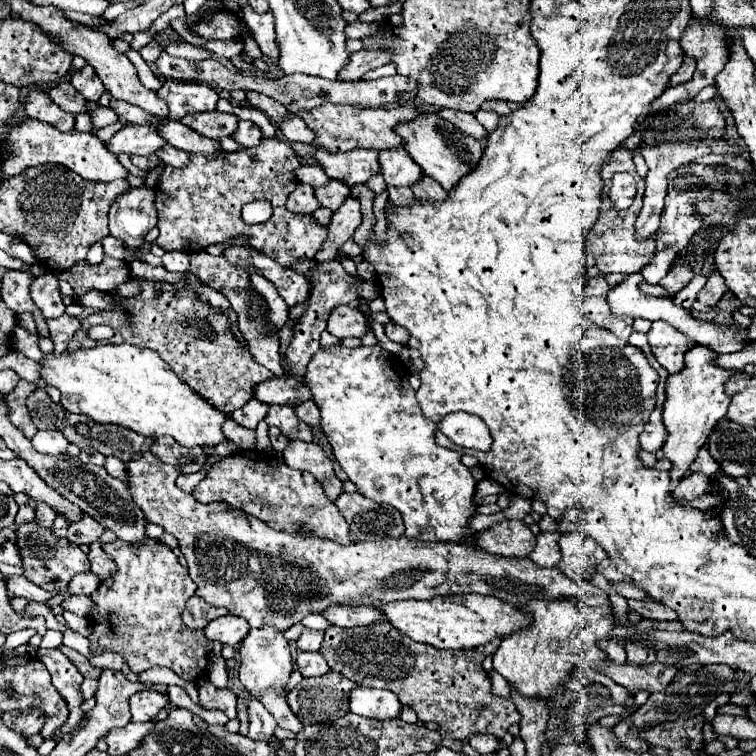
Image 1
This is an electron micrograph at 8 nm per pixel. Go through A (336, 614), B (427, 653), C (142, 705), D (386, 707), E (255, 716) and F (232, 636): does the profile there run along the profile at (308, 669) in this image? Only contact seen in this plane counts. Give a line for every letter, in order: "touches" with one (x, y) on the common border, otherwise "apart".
A: apart
B: touches (325, 659)
C: apart
D: apart
E: apart
F: apart

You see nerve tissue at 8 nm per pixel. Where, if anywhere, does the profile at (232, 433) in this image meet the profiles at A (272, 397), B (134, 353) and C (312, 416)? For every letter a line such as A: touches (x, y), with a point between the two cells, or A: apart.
A: apart
B: touches (223, 430)
C: apart

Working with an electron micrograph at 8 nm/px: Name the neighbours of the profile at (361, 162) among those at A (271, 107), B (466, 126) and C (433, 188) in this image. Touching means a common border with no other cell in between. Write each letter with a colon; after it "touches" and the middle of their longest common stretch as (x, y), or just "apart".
A: apart
B: apart
C: apart

